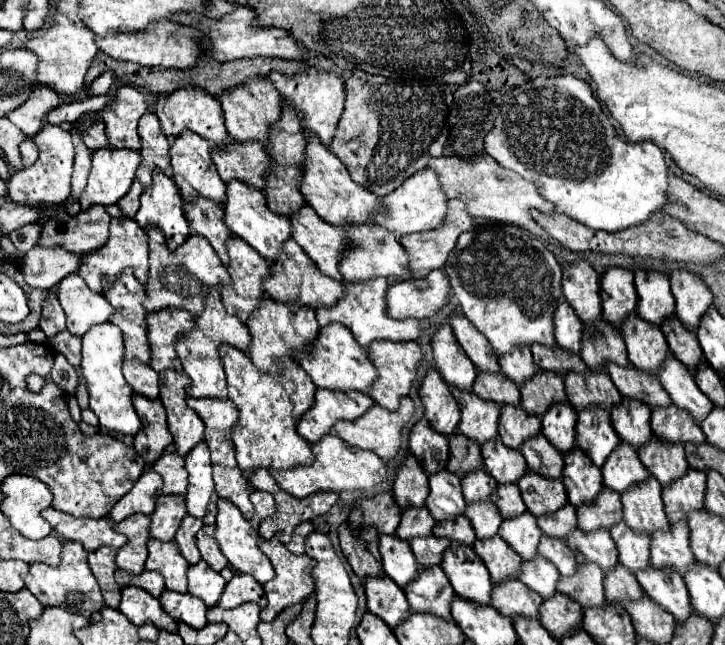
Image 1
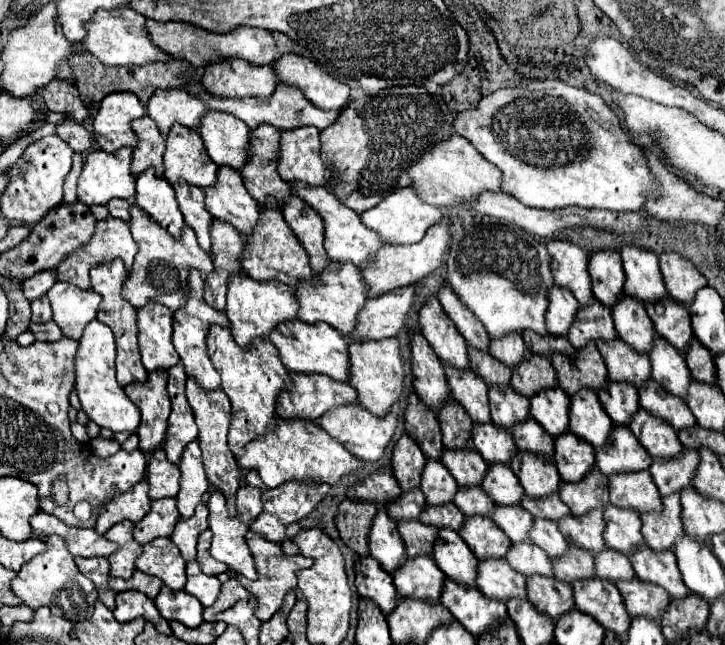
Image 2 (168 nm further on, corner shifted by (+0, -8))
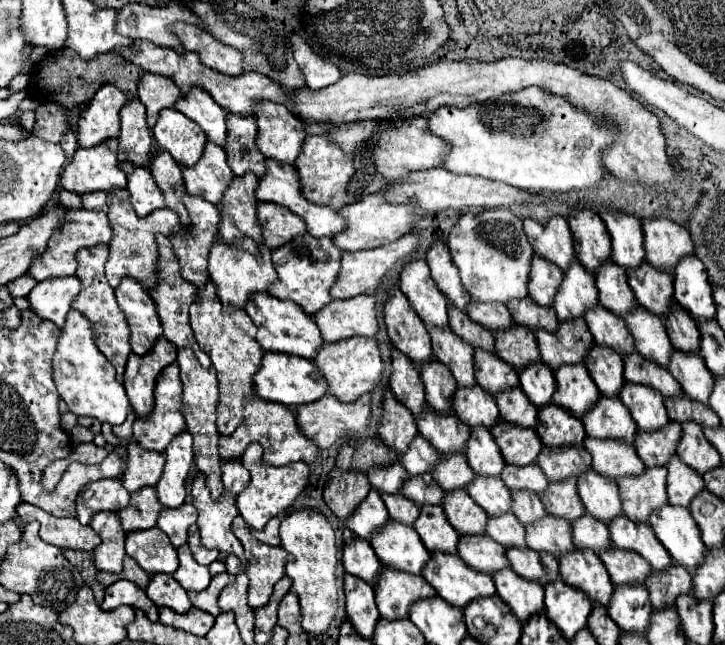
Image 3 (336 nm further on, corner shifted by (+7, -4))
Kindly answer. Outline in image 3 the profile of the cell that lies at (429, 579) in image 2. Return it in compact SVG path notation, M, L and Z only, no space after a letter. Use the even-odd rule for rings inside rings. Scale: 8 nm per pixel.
M388 524L376 532L370 540L378 560L386 566L394 566L398 570L420 574L422 566L430 558L430 552L424 548L420 536L414 528L404 528L404 524Z

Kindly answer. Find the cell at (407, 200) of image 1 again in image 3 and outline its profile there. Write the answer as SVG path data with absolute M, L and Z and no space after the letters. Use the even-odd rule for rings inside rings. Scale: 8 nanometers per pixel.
M372 194L362 198L360 202L348 204L344 208L340 208L340 216L344 216L344 220L348 220L348 228L344 228L344 232L340 232L340 236L332 236L332 242L340 248L340 250L366 250L366 248L378 248L386 242L394 242L400 236L412 232L412 224L414 224L414 202L410 204L388 204L380 194Z

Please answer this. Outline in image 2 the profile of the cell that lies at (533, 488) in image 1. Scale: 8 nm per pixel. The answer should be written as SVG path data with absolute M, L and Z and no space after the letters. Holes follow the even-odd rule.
M517 452L515 460L511 462L511 470L519 478L525 496L539 500L559 492L559 472L555 472L555 464L541 460L529 452Z

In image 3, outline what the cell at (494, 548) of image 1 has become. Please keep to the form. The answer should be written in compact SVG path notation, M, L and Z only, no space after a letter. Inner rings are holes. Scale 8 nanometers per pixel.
M444 492L444 514L458 534L484 534L488 514L468 492Z

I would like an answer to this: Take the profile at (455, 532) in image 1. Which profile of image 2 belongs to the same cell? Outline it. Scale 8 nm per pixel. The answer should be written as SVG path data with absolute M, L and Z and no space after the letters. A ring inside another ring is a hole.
M445 504L445 506L425 506L423 516L419 520L427 526L461 532L465 516L459 512L459 508L455 508L455 504Z

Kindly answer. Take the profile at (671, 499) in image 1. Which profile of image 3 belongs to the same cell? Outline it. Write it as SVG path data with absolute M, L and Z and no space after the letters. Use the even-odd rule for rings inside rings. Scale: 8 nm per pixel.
M672 420L656 432L636 434L636 452L646 466L666 466L670 456L676 452L676 444L682 436L682 426Z

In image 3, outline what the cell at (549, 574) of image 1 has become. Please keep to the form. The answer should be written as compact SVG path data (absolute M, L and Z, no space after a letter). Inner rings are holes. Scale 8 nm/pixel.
M512 512L504 516L488 516L486 534L492 536L502 546L520 546L520 548L526 546L524 526L520 524L520 520L516 520Z

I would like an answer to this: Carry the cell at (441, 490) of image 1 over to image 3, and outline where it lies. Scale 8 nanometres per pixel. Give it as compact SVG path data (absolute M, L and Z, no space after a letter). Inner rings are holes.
M416 434L416 440L412 440L408 452L398 460L408 470L410 476L418 476L424 472L432 472L432 468L438 462L438 452L428 444L428 440L424 440L424 436Z

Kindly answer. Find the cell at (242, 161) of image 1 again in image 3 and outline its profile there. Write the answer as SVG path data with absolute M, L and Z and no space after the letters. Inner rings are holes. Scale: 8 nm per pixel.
M196 88L196 92L188 92L188 96L182 96L176 102L176 110L194 120L206 132L210 142L224 146L228 132L226 112L212 100L212 96L208 96L208 92L200 92L200 88Z

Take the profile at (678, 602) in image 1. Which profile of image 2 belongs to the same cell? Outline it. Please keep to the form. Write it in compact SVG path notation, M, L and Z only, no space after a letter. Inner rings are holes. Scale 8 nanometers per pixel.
M649 546L639 548L635 556L629 558L635 574L641 582L657 584L669 592L673 600L687 598L687 586L681 580L681 572L677 568L677 560L673 552L653 552Z

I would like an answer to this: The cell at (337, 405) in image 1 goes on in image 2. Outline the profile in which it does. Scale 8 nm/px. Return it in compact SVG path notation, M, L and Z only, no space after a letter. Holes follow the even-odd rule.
M291 374L293 390L283 392L277 404L277 416L283 420L319 420L329 410L343 404L357 404L357 392L351 384L339 384L327 376Z

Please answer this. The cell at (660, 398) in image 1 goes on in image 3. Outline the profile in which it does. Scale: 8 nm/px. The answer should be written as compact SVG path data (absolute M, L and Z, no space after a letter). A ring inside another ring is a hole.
M596 304L596 308L590 308L584 314L584 320L586 320L596 344L606 344L620 354L634 350L634 340L628 332L624 320L620 320L620 316L612 316L612 312L608 312L608 308L600 308L600 304Z

